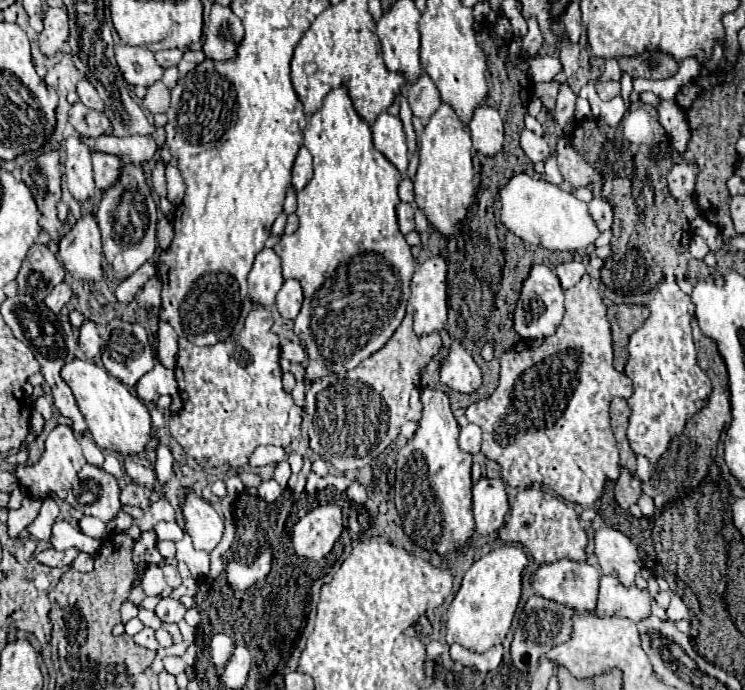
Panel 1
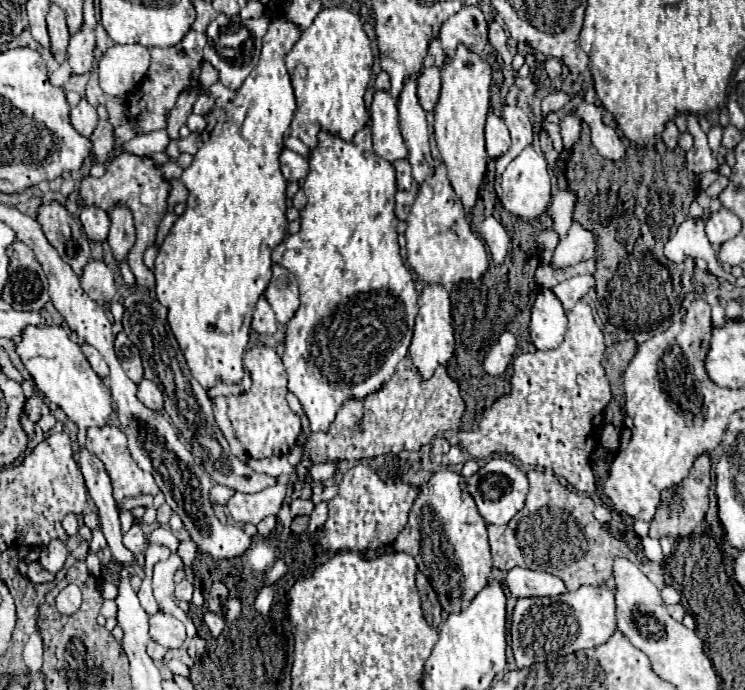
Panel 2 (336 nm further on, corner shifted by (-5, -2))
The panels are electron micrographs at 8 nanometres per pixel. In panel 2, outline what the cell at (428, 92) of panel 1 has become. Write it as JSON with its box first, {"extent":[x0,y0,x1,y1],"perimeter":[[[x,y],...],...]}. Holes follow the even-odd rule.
{"extent":[418,66,440,112],"perimeter":[[[438,66],[424,68],[420,72],[420,80],[418,80],[420,106],[426,112],[432,112],[436,102],[438,102],[438,96],[440,96],[440,68]]]}

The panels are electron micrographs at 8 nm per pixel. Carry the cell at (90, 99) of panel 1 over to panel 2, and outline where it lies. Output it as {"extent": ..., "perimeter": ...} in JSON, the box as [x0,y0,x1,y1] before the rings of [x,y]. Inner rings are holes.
{"extent":[88,106,114,164],"perimeter":[[[98,106],[98,116],[100,116],[100,122],[98,122],[96,130],[92,132],[92,136],[88,138],[92,142],[92,156],[94,156],[96,164],[104,162],[108,152],[114,148],[114,134],[112,134],[112,126],[106,120],[104,106]]]}

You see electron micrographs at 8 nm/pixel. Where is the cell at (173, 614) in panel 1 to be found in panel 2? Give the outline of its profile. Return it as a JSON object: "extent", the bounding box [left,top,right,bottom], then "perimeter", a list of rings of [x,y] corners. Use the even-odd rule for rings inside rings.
{"extent":[150,612,186,648],"perimeter":[[[156,612],[154,616],[150,616],[150,638],[158,644],[162,644],[164,648],[180,648],[186,642],[186,628],[184,624],[166,614],[166,612]]]}

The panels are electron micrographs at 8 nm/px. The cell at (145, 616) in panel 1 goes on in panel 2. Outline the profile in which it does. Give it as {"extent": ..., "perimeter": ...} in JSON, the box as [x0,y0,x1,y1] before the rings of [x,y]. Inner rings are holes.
{"extent":[138,570,158,614],"perimeter":[[[146,570],[146,576],[144,576],[142,586],[140,586],[140,590],[138,590],[138,598],[140,598],[142,608],[144,608],[148,614],[156,614],[156,612],[158,612],[158,604],[156,604],[154,596],[152,596],[152,586],[150,586],[150,582],[152,582],[152,572]]]}

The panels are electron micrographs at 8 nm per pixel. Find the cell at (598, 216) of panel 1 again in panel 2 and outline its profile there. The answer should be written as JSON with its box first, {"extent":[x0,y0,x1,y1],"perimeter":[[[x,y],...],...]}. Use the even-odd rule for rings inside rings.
{"extent":[552,224,596,268],"perimeter":[[[572,224],[568,236],[564,240],[560,240],[560,244],[554,250],[552,268],[568,268],[574,266],[582,260],[590,260],[596,256],[596,240],[592,236],[592,232],[584,230],[580,224]]]}

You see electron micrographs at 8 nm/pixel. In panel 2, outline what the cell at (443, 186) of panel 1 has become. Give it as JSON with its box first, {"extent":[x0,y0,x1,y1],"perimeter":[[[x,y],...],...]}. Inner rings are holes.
{"extent":[406,164,488,292],"perimeter":[[[438,164],[436,172],[420,186],[418,198],[406,222],[406,260],[422,282],[440,284],[450,292],[460,280],[482,278],[488,268],[486,248],[472,232],[464,216],[462,202],[450,186],[444,164]]]}

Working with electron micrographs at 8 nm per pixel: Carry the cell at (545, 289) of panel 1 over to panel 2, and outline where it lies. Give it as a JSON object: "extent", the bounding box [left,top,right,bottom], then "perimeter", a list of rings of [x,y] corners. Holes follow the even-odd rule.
{"extent":[530,290,566,350],"perimeter":[[[552,290],[538,294],[532,306],[530,336],[538,350],[552,350],[562,344],[566,334],[566,312]]]}

